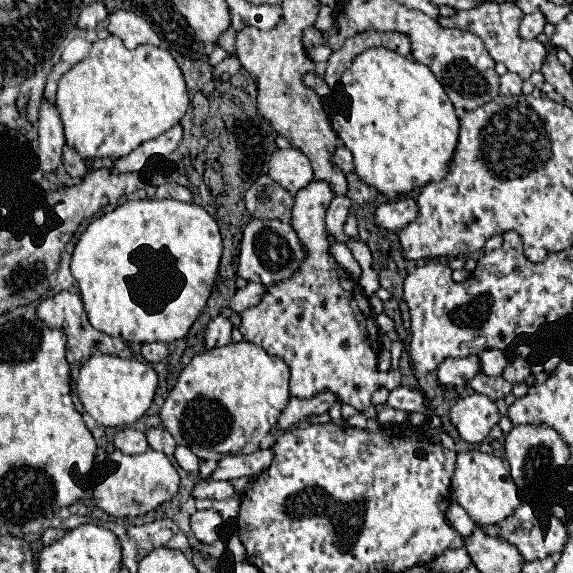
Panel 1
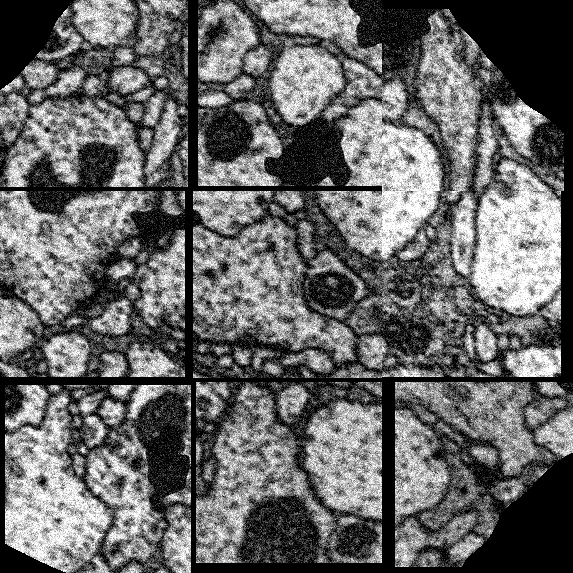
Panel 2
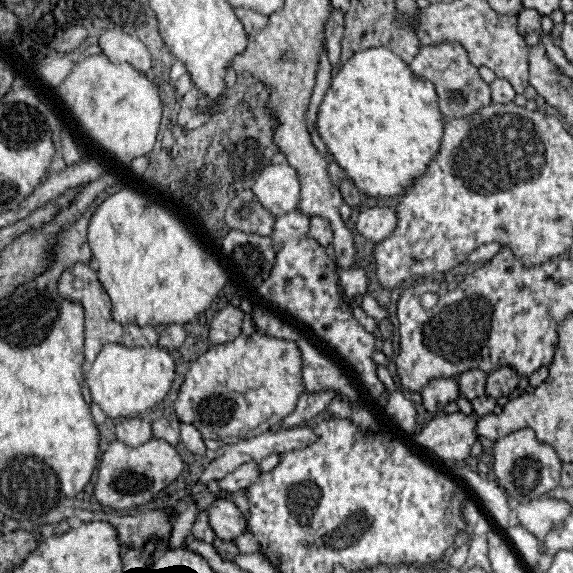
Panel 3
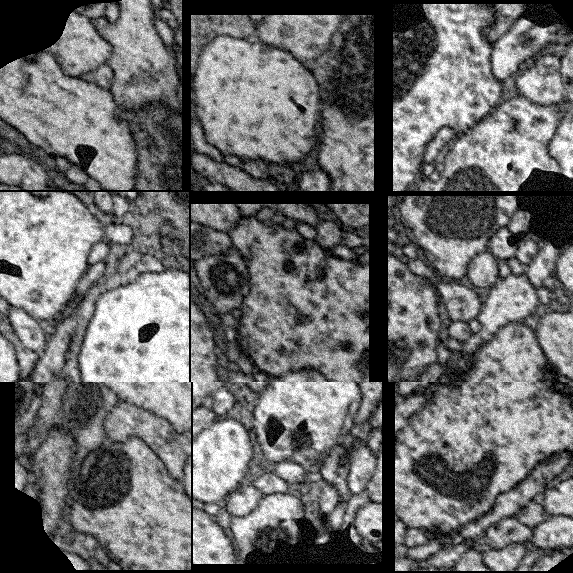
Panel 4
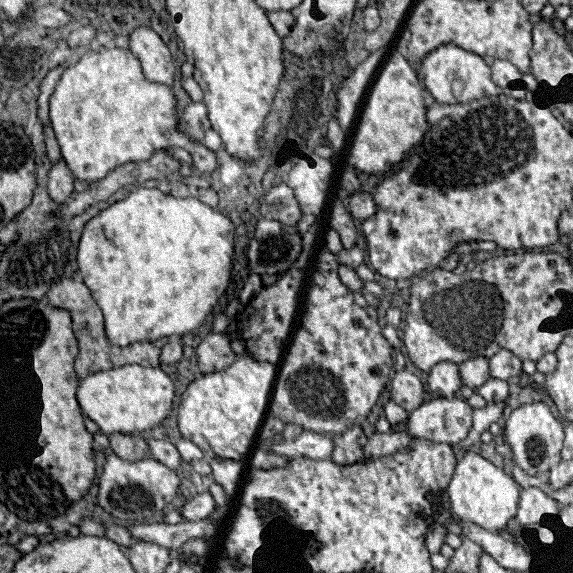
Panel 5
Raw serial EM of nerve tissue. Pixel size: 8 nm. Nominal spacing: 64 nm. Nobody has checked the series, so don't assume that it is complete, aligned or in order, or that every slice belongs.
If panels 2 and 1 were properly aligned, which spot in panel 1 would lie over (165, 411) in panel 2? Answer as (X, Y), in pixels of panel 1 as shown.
(459, 320)

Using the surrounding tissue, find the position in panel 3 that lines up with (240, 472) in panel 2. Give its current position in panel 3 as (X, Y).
(470, 223)

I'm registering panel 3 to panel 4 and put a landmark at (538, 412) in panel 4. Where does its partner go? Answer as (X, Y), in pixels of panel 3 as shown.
(417, 520)

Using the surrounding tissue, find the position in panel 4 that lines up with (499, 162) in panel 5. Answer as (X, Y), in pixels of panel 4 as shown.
(407, 64)

